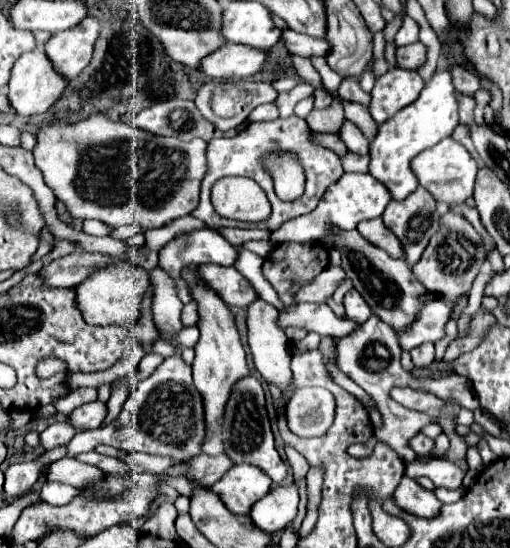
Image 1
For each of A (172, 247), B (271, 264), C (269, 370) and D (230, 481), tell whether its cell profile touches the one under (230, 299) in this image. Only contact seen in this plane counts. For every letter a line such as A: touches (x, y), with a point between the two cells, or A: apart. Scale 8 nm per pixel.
A: touches (212, 263)
B: apart
C: touches (251, 302)
D: apart

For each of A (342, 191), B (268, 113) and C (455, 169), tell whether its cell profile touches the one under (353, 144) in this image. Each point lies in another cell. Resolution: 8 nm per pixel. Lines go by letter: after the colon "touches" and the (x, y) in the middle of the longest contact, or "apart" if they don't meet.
A: apart
B: apart
C: apart

